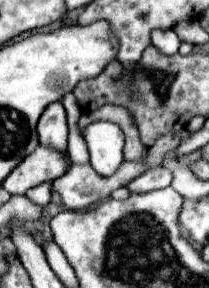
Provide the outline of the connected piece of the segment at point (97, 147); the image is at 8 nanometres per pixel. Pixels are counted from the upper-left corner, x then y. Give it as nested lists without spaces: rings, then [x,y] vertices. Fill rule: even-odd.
[[[93,122],[85,128],[83,138],[89,146],[91,166],[101,176],[111,176],[121,166],[123,158],[123,132],[113,122]]]

